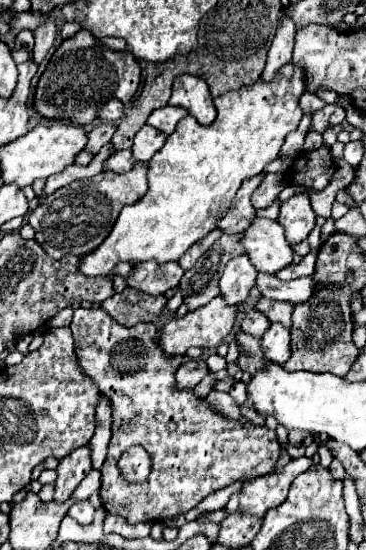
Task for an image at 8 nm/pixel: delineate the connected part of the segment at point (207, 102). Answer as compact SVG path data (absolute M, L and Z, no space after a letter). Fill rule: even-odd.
M192 74L174 78L170 106L186 108L202 126L212 124L216 118L216 108L212 104L212 96L208 92L206 82Z

